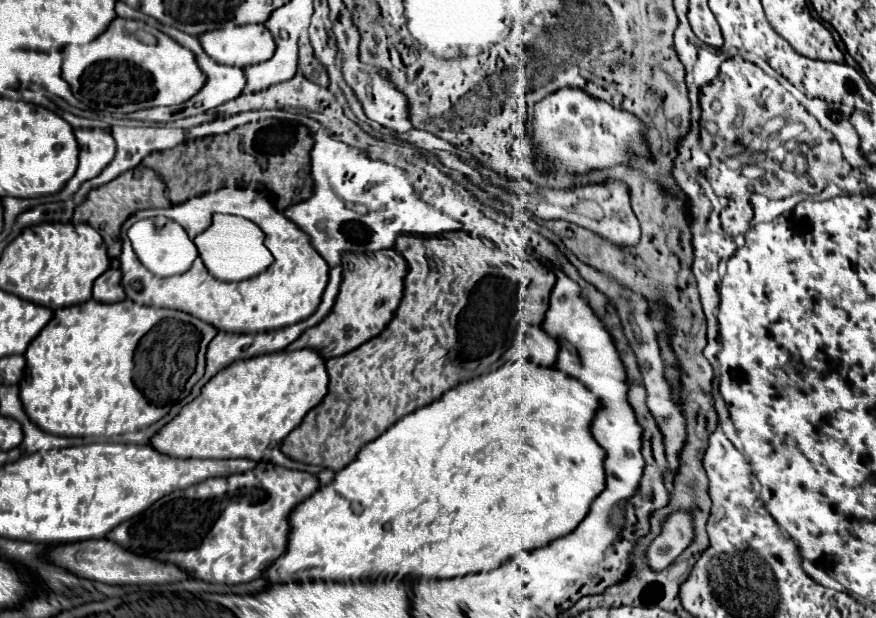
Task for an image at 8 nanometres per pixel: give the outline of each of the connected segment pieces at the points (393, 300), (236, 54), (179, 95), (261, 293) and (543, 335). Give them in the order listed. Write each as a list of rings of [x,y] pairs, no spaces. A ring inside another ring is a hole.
[[[394,248],[380,252],[344,252],[342,260],[354,260],[354,270],[344,266],[342,288],[332,312],[320,324],[308,328],[298,340],[294,340],[288,350],[314,348],[324,358],[342,356],[378,336],[392,320],[404,292],[404,278],[408,274],[406,260]]]
[[[222,22],[220,30],[200,36],[202,48],[214,60],[228,66],[252,66],[266,62],[276,52],[276,42],[264,24],[236,25]]]
[[[116,18],[96,40],[84,46],[70,44],[62,56],[62,78],[70,84],[72,94],[98,114],[128,114],[152,106],[182,104],[206,84],[206,74],[188,48],[138,20]]]
[[[220,188],[216,192],[206,192],[202,196],[196,196],[196,198],[190,198],[182,204],[176,204],[176,206],[170,206],[166,210],[142,210],[142,212],[136,212],[134,216],[130,216],[126,222],[124,222],[124,232],[138,220],[138,218],[158,218],[156,224],[162,226],[166,220],[172,220],[176,224],[180,224],[184,230],[206,230],[212,222],[212,216],[216,214],[236,214],[236,216],[242,216],[242,218],[248,218],[250,222],[254,222],[258,228],[262,228],[264,232],[264,240],[266,240],[266,246],[268,250],[272,252],[274,256],[274,262],[258,276],[254,278],[248,278],[248,280],[242,280],[242,282],[222,282],[218,278],[214,278],[204,262],[200,258],[194,260],[192,268],[180,276],[170,276],[170,278],[160,278],[160,276],[154,276],[150,270],[146,270],[140,260],[136,258],[136,254],[132,252],[132,244],[126,236],[122,236],[122,256],[120,256],[120,264],[122,264],[122,284],[124,284],[124,290],[126,290],[126,296],[138,304],[148,304],[148,306],[156,306],[156,308],[176,308],[176,310],[182,310],[182,312],[188,312],[188,314],[196,314],[200,320],[216,326],[218,330],[222,332],[236,332],[236,334],[248,334],[248,332],[262,332],[262,330],[276,330],[276,328],[284,328],[284,326],[290,326],[290,324],[296,324],[304,318],[308,318],[320,304],[320,296],[328,284],[328,264],[326,260],[314,250],[314,246],[310,244],[310,238],[306,232],[302,232],[292,220],[288,220],[282,212],[276,210],[276,206],[268,200],[268,196],[264,192],[258,192],[258,190],[250,190],[250,188]],[[134,284],[140,284],[142,288],[136,290]]]
[[[542,326],[530,328],[530,332],[526,336],[526,344],[528,344],[528,356],[536,364],[554,362],[554,358],[558,354],[556,338],[552,338],[548,332],[544,332]]]

